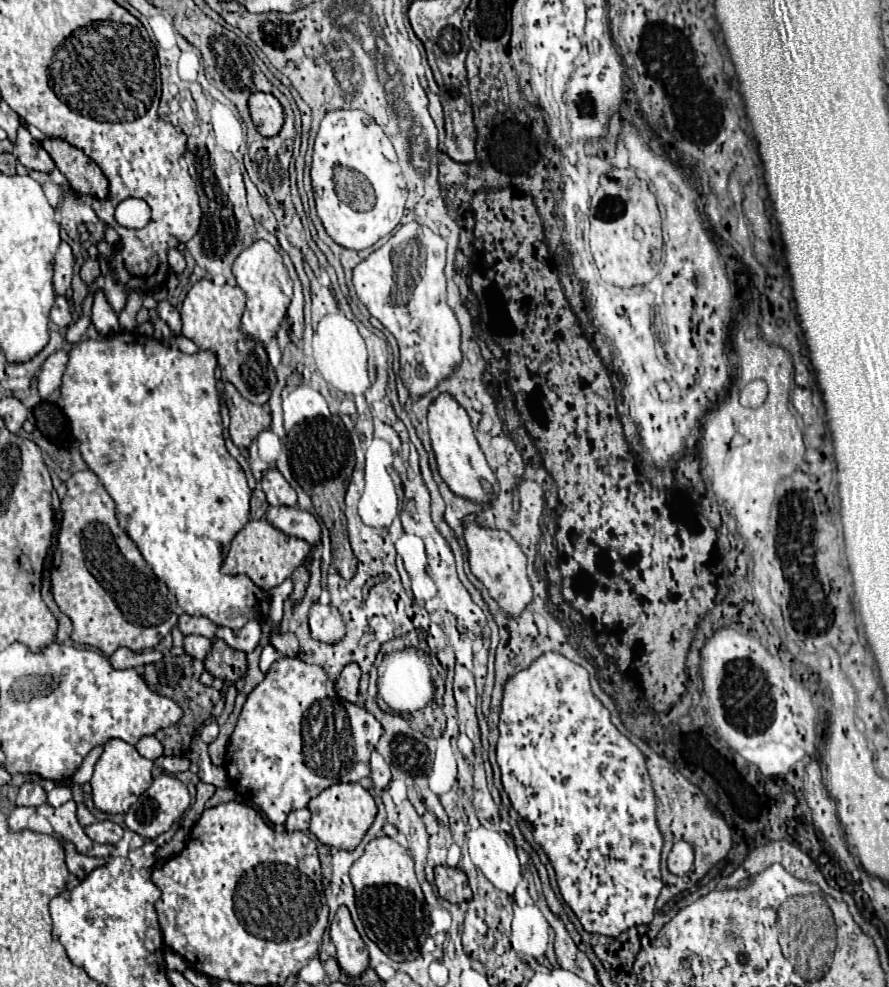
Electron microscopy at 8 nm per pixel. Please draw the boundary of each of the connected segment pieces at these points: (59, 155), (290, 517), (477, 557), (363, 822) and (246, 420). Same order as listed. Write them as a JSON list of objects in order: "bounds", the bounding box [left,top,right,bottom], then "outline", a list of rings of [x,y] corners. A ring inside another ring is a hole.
[{"bounds":[42,138,108,198],"outline":[[[42,138],[42,146],[52,154],[56,168],[66,176],[74,192],[106,198],[108,180],[82,150],[76,150],[76,146],[70,146],[62,138]]]},{"bounds":[266,505,320,550],"outline":[[[270,505],[266,510],[266,518],[272,526],[282,530],[284,534],[310,542],[312,550],[320,544],[320,526],[316,518],[306,510]]]},{"bounds":[464,516,532,618],"outline":[[[472,516],[466,522],[464,538],[468,546],[468,562],[472,574],[488,588],[490,596],[506,614],[512,614],[512,618],[516,618],[516,614],[522,614],[522,610],[532,604],[532,584],[526,574],[526,554],[520,550],[516,540],[508,532],[476,526]]]},{"bounds":[308,784,378,850],"outline":[[[334,784],[326,788],[322,794],[318,794],[316,798],[312,798],[308,808],[312,812],[310,832],[322,844],[336,850],[354,850],[362,842],[364,834],[372,826],[378,812],[374,798],[360,784]]]},{"bounds":[224,382,270,448],"outline":[[[230,382],[224,384],[224,392],[230,410],[230,438],[238,448],[248,448],[262,430],[270,428],[270,412],[244,400]]]}]

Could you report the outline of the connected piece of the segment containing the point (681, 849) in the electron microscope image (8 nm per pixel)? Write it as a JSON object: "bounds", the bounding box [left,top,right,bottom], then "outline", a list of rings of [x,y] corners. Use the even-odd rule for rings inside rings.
{"bounds":[668,840,694,876],"outline":[[[680,840],[674,844],[672,852],[668,854],[668,870],[676,876],[684,876],[694,864],[694,850],[688,842]]]}

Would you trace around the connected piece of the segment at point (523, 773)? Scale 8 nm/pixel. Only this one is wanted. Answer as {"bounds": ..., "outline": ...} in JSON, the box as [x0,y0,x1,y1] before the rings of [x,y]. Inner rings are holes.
{"bounds":[496,652,664,938],"outline":[[[556,652],[542,654],[530,668],[518,672],[514,678],[510,678],[506,682],[504,700],[502,700],[502,714],[500,714],[500,726],[498,728],[500,728],[500,738],[498,738],[498,746],[496,746],[496,760],[498,760],[500,772],[502,772],[502,786],[504,786],[506,794],[508,794],[508,798],[510,798],[512,808],[526,822],[532,824],[534,840],[548,854],[548,858],[550,858],[550,862],[552,862],[552,866],[556,870],[560,894],[562,894],[564,902],[572,908],[572,912],[578,916],[584,930],[590,932],[590,934],[604,934],[604,936],[610,936],[610,938],[618,938],[622,932],[626,932],[632,926],[650,924],[652,918],[654,918],[656,898],[658,898],[658,894],[662,890],[660,852],[662,852],[664,836],[662,836],[662,832],[658,828],[658,820],[656,820],[656,796],[654,796],[652,780],[650,780],[648,770],[646,770],[644,754],[638,750],[638,746],[634,746],[612,724],[608,708],[590,690],[588,672],[580,664],[560,656]]]}

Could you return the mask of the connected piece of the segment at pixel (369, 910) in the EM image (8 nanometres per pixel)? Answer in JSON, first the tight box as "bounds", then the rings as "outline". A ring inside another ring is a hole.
{"bounds":[350,836,430,962],"outline":[[[388,836],[372,840],[366,852],[352,864],[350,880],[356,890],[356,908],[366,936],[394,962],[416,960],[422,940],[428,938],[430,912],[408,850]]]}

